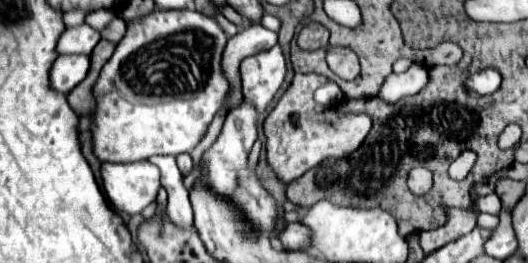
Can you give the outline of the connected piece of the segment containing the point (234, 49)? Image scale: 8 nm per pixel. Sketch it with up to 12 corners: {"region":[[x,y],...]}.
{"region":[[261,24],[229,38],[223,70],[231,90],[241,84],[239,62],[269,50],[279,34]]}

